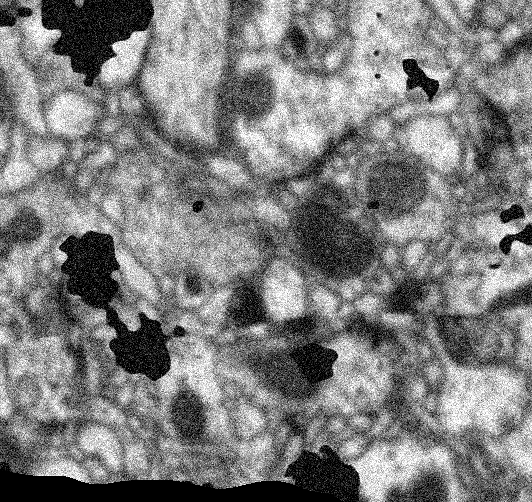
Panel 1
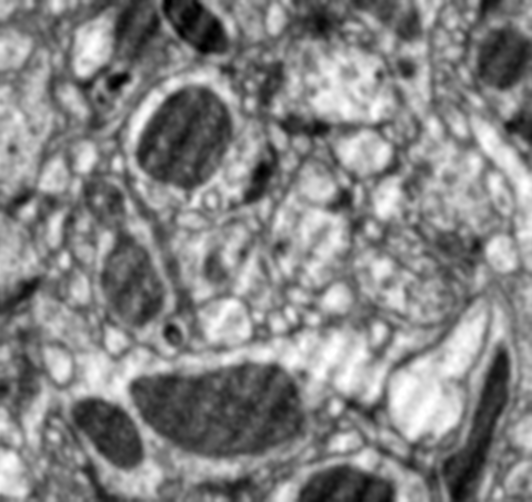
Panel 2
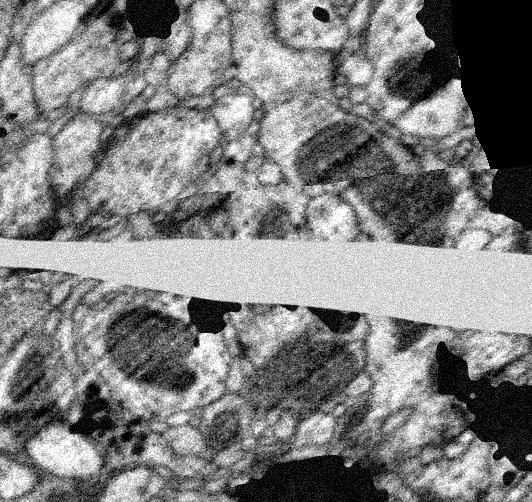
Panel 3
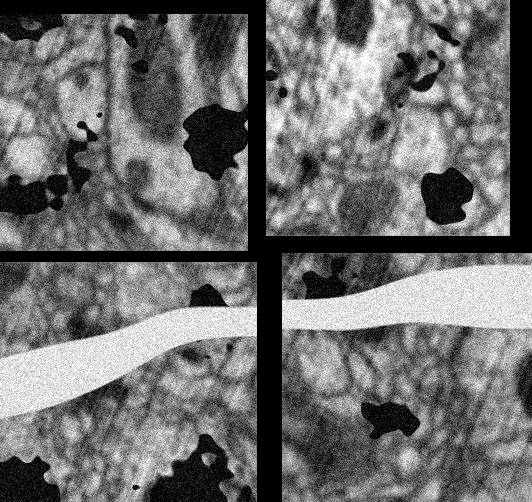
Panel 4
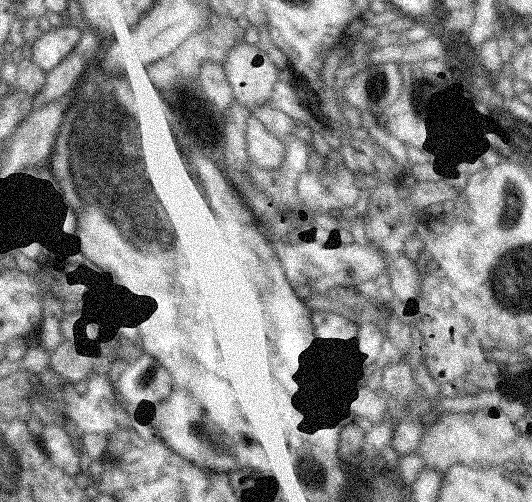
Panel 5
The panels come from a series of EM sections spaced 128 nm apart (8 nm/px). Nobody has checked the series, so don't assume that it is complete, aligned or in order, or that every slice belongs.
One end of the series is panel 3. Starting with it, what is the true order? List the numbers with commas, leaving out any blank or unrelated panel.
3, 2, 1, 4, 5

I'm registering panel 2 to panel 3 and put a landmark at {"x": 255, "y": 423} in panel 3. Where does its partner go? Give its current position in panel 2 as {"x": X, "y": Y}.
{"x": 102, "y": 227}

